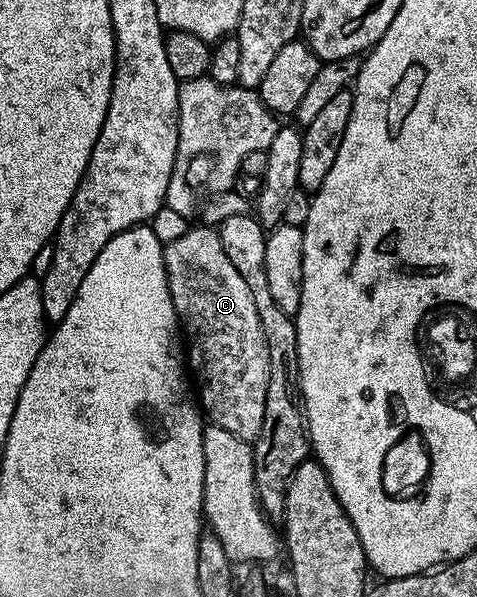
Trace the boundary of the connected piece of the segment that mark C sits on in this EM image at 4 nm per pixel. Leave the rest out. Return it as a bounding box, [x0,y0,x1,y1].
[164,226,269,444]

